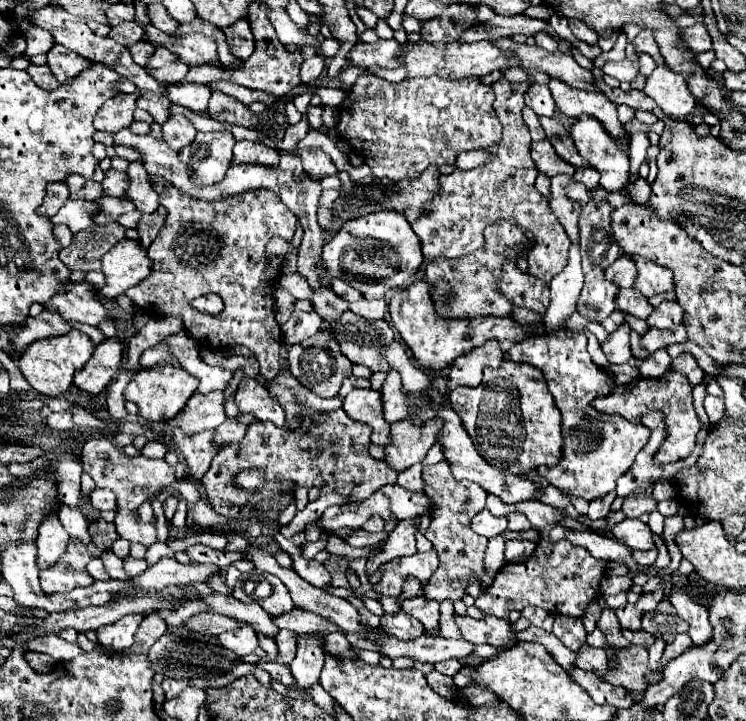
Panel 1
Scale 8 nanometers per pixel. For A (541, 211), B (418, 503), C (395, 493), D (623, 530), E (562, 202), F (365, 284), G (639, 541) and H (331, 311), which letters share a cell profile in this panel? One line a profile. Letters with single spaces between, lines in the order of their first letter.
A
B C
D G
E
F
H

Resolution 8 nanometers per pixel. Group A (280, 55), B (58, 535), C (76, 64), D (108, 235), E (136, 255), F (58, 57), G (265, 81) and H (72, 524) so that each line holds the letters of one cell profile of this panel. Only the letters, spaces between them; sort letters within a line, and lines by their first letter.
A G
B
C F
D
E
H

